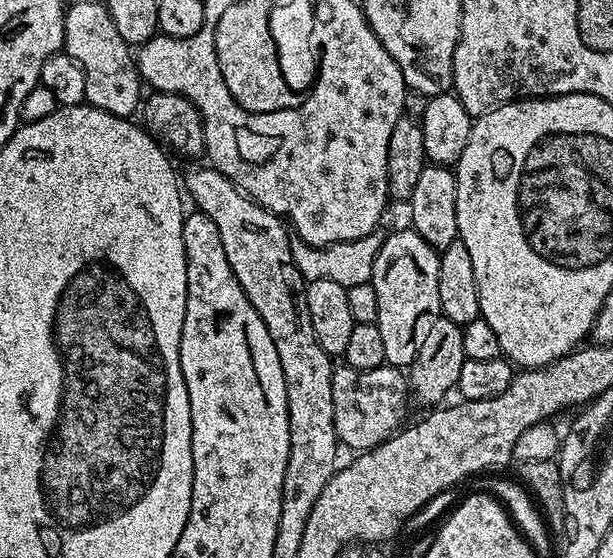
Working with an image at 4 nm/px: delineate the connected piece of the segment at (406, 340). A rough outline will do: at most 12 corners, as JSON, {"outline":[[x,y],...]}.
{"outline":[[410,227],[373,263],[386,364],[409,367],[440,317],[439,253]]}

